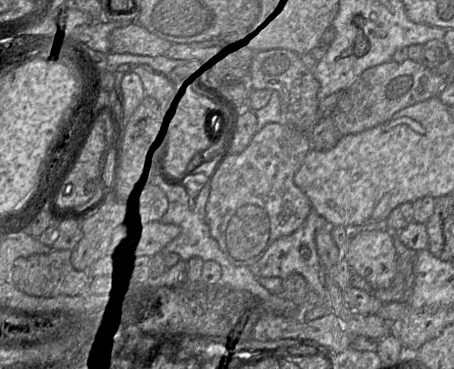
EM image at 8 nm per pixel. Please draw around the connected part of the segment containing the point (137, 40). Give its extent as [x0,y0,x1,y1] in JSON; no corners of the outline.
[110,22,179,57]

